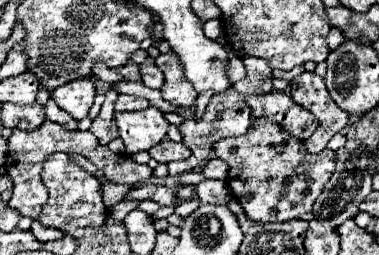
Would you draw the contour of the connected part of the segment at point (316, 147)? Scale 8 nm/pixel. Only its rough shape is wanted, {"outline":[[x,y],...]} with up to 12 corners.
{"outline":[[315,72],[291,80],[291,98],[313,112],[317,132],[303,142],[319,154],[349,122]]}

